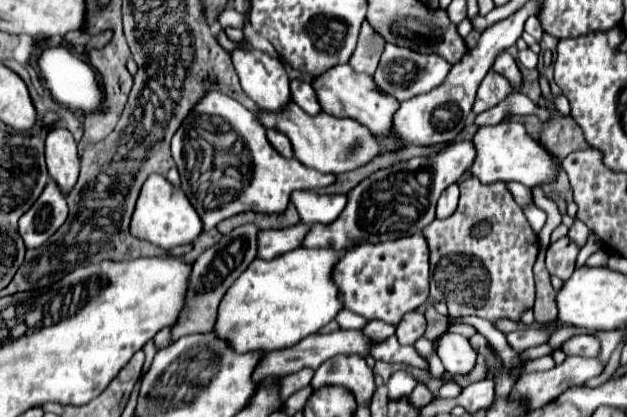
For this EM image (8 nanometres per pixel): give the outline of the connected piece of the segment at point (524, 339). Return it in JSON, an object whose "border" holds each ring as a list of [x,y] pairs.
{"border":[[[521,330],[521,332],[509,332],[507,342],[515,352],[523,352],[531,346],[545,344],[549,338],[549,332],[539,332],[539,330]]]}

